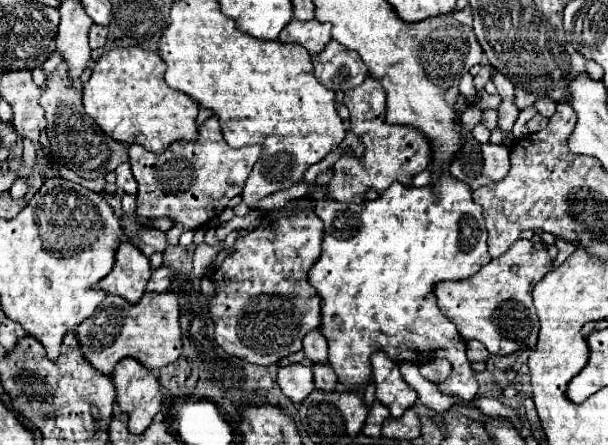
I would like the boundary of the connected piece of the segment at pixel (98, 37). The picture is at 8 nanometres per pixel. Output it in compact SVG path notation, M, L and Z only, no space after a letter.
M93 25L91 33L89 33L89 41L91 41L91 49L99 49L99 47L103 47L105 41L107 41L107 27Z

